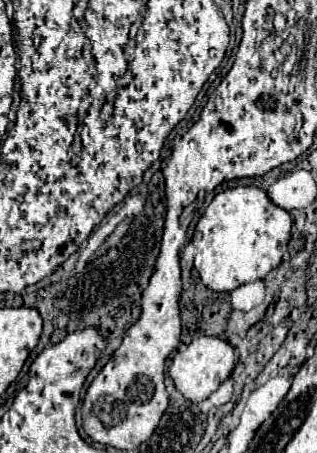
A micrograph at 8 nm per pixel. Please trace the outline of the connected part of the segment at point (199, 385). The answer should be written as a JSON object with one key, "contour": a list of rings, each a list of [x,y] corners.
{"contour":[[[200,336],[200,338],[194,338],[186,346],[186,350],[180,350],[172,358],[168,374],[172,376],[174,386],[184,394],[186,400],[190,400],[190,402],[202,402],[212,392],[216,392],[218,386],[230,376],[234,364],[236,364],[236,356],[234,356],[232,344],[228,344],[226,340],[216,338],[216,336]]]}

